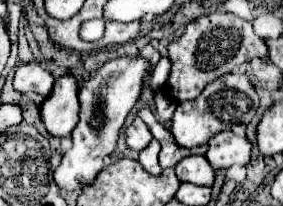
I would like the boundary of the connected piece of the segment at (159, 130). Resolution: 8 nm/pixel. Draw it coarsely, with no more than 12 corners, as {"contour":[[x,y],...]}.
{"contour":[[149,108],[139,118],[161,144],[161,168],[177,166],[191,154],[205,154],[205,146],[181,148]]}

